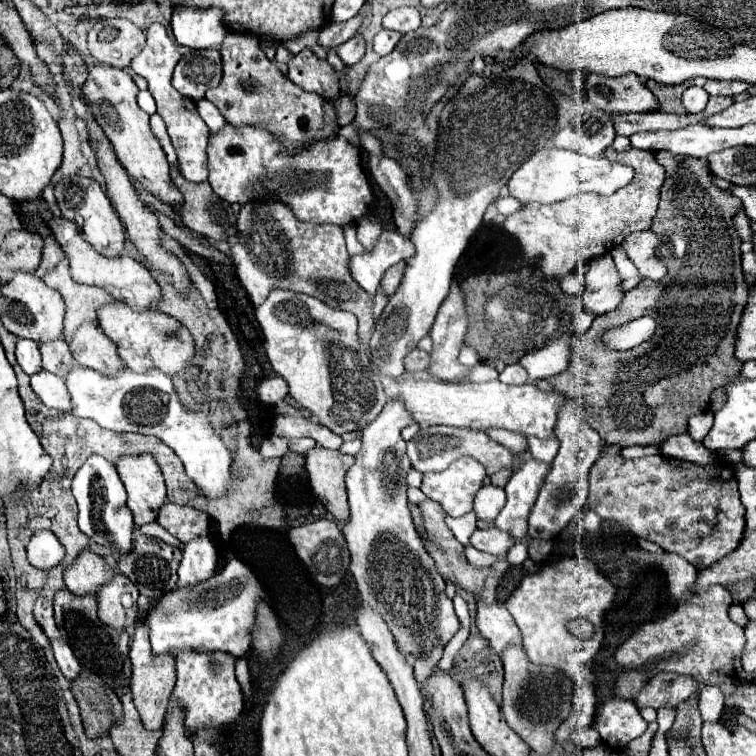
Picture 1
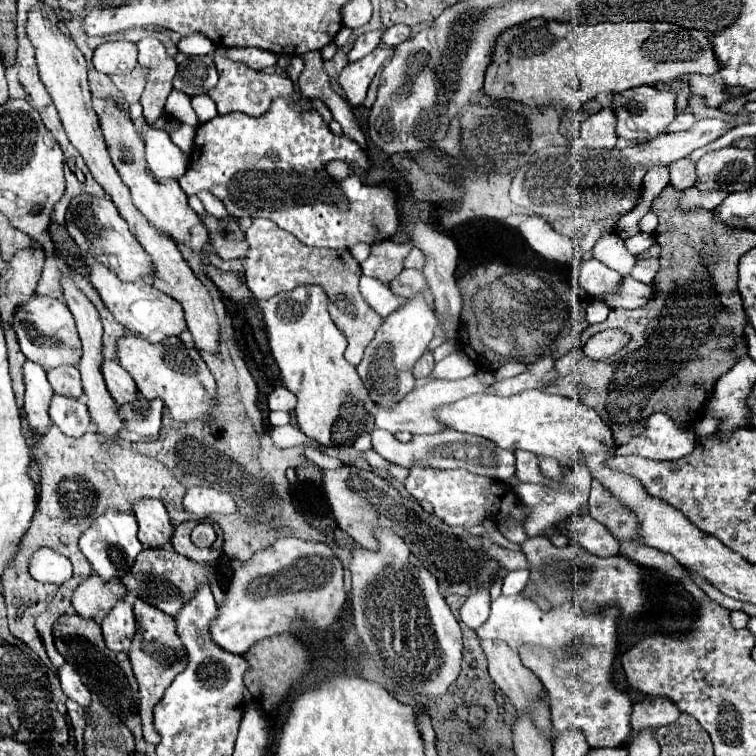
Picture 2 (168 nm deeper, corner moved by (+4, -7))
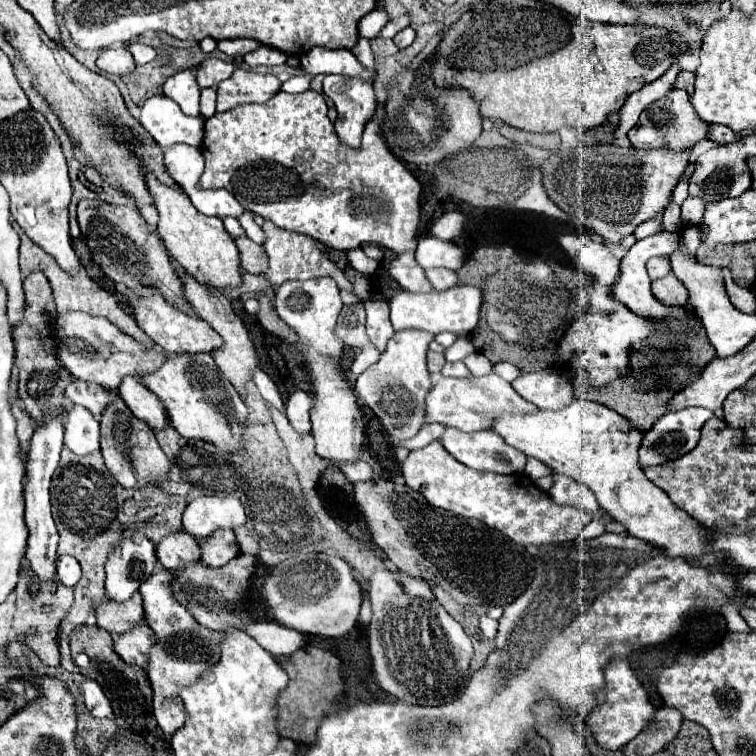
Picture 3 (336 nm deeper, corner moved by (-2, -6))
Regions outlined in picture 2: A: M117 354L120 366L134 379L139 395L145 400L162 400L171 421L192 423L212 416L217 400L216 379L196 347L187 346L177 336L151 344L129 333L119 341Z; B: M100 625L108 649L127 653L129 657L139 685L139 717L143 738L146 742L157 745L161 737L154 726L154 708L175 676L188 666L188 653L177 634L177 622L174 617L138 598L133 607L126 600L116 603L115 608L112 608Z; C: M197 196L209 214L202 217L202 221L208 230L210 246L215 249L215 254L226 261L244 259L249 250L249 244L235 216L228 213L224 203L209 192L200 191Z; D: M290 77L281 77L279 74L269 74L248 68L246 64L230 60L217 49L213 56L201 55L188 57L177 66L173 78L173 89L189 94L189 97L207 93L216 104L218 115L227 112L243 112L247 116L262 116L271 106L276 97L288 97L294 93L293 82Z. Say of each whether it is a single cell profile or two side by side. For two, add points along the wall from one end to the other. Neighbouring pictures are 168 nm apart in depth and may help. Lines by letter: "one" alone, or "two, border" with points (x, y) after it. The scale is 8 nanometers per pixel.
A: one
B: two, border (133, 607), (132, 613), (136, 629), (129, 650), (126, 652)
C: two, border (209, 215), (219, 219), (235, 221)
D: two, border (212, 56), (218, 78), (215, 84), (206, 92)

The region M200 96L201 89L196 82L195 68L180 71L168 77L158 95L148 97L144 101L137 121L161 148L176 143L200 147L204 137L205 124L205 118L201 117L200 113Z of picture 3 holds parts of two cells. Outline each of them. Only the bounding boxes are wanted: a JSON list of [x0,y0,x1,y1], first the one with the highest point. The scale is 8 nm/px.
[[161,68,201,116],[138,92,205,148]]

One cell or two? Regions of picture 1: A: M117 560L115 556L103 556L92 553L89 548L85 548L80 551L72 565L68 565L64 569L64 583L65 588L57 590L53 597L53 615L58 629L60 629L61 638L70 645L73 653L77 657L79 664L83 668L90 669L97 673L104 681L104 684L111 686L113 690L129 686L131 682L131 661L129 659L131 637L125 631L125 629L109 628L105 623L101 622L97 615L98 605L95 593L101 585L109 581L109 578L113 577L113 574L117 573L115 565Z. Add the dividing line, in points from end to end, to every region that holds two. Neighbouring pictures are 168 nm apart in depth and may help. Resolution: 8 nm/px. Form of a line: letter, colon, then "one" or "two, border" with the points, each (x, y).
A: two, border (65, 588), (78, 595), (94, 594)

